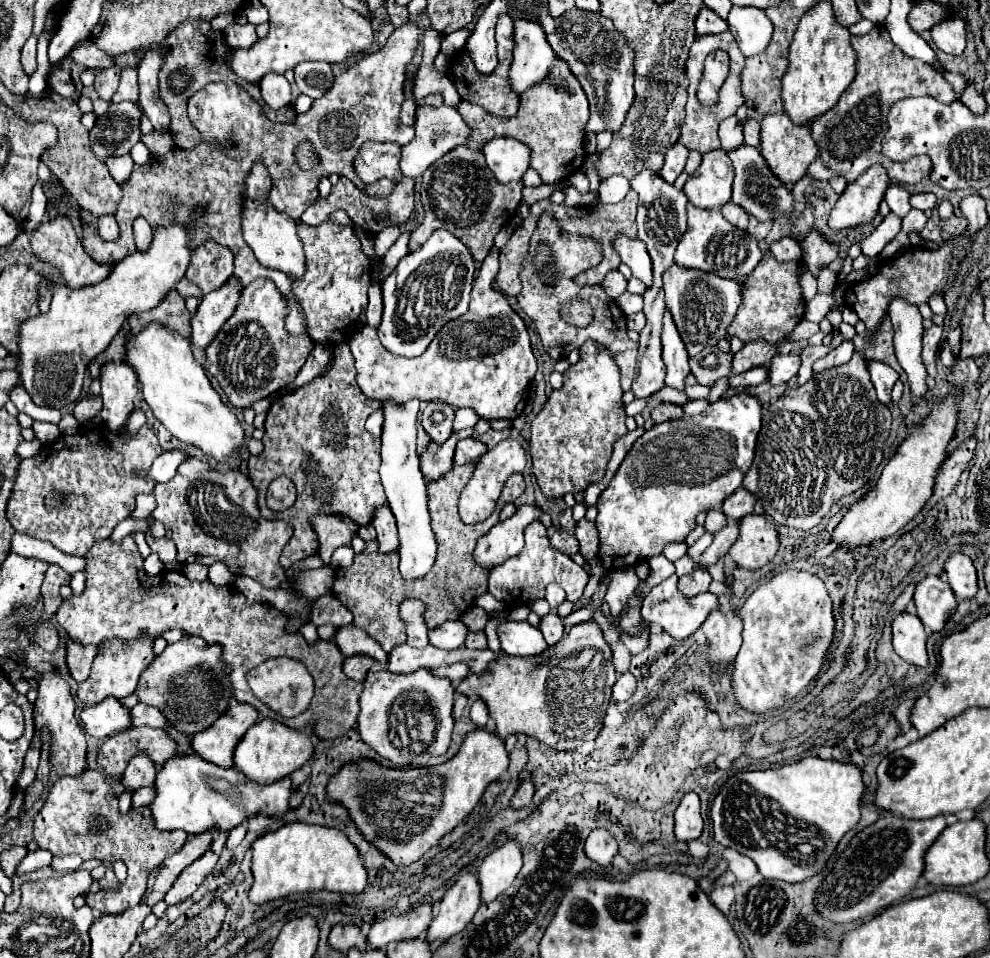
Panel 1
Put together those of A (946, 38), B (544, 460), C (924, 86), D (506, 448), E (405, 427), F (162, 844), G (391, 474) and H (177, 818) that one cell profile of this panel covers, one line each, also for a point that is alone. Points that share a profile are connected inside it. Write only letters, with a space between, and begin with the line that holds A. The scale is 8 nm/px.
A
B
C
D
E G
F
H

